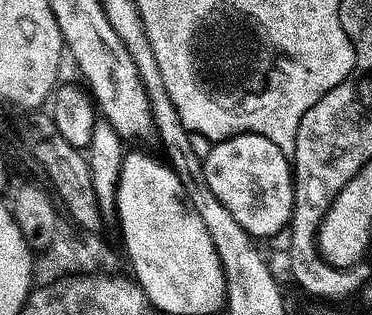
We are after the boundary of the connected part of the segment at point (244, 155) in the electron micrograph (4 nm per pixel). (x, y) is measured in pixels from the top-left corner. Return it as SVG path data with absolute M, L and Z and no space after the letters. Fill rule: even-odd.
M236 136L230 140L214 143L209 157L204 157L207 186L215 198L231 214L243 230L258 241L267 242L273 235L290 227L293 223L293 203L295 202L295 170L290 157L262 136Z

